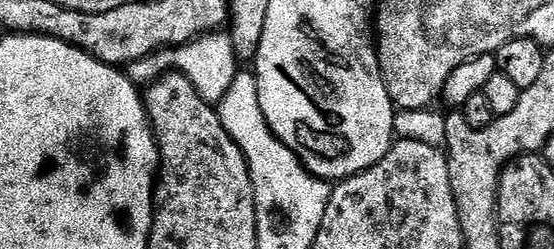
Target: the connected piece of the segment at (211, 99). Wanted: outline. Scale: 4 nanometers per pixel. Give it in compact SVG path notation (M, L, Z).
M227 31L206 33L196 41L176 45L170 49L158 49L153 55L137 59L125 69L127 77L136 87L152 85L167 73L185 75L185 79L189 79L189 83L193 83L193 87L197 89L197 95L201 95L201 99L214 106L218 106L219 101L225 99L225 91L229 91L229 86L240 71L241 62L233 51L233 39Z

